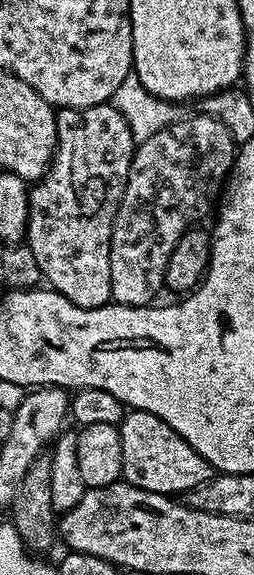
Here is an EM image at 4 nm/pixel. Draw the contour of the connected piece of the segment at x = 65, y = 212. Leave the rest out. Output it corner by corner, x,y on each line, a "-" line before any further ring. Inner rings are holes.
108,102
89,106
88,108
61,108
56,111
55,121
57,121
57,142
55,143
55,154
51,157
51,164
47,168
47,173
40,180
34,181
30,189
27,201
29,202
29,218
27,219
27,234
25,244
31,248
33,255
37,258
42,272
42,279
54,291
61,293
69,302
73,302
82,308
100,308
112,303
110,290
110,242
111,231
114,229
114,216
117,214
119,203
122,200
123,191
126,188
126,180
129,178
130,164
133,162
137,141
129,130
129,122
125,120
114,103

